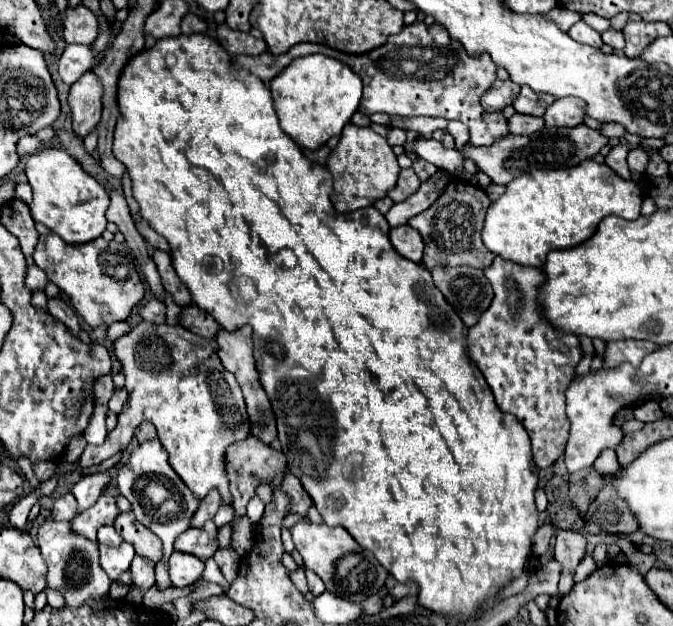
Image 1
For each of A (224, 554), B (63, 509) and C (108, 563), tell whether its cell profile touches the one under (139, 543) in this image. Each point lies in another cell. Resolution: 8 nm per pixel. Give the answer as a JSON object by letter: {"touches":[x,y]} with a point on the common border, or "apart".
{"A":"apart","B":"apart","C":{"touches":[131,545]}}

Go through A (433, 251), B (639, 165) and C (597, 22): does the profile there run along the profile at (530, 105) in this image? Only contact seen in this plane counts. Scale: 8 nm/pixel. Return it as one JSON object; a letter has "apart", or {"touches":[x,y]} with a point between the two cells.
{"A":"apart","B":"apart","C":"apart"}

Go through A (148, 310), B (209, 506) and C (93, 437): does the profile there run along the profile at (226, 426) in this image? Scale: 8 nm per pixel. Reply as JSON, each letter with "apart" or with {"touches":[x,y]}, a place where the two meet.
{"A":{"touches":[153,321]},"B":{"touches":[219,495]},"C":{"touches":[100,443]}}

